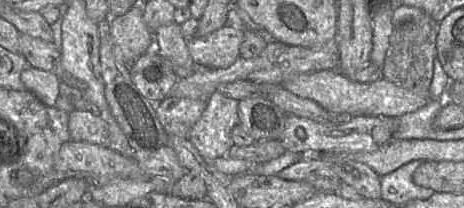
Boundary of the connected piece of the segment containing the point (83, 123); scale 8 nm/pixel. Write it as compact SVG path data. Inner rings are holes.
M89 111L69 113L70 140L73 142L90 142L109 147L108 124L97 114Z

